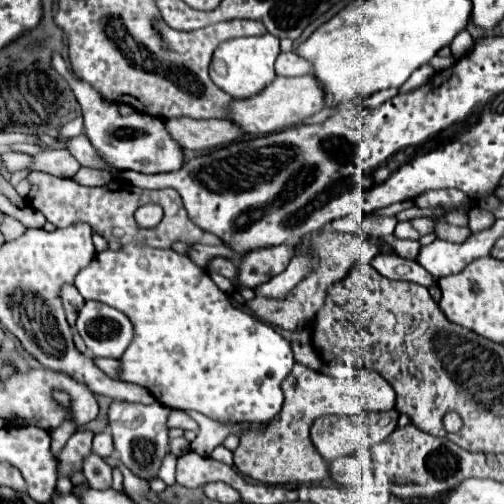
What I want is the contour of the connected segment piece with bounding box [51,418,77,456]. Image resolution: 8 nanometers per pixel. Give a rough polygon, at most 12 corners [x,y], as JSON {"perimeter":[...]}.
{"perimeter":[[67,418],[51,432],[51,450],[55,456],[71,438],[77,424]]}

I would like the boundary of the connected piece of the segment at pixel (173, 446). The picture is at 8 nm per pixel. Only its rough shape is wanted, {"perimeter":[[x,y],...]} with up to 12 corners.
{"perimeter":[[173,438],[169,452],[175,458],[189,452],[189,442],[185,438]]}

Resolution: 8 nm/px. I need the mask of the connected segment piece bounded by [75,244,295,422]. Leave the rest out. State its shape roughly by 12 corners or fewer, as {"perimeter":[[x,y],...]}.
{"perimeter":[[121,244],[75,276],[135,336],[117,380],[267,422],[289,342],[187,256]]}

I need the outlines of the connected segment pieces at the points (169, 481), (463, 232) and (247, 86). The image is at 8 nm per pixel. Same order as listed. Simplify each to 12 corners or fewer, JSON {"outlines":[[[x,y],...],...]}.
{"outlines":[[[165,456],[159,478],[165,486],[175,484],[175,458]],[[451,224],[437,226],[435,236],[447,242],[463,242],[471,234],[469,228]],[[273,34],[223,42],[211,80],[249,98],[275,78]]]}

